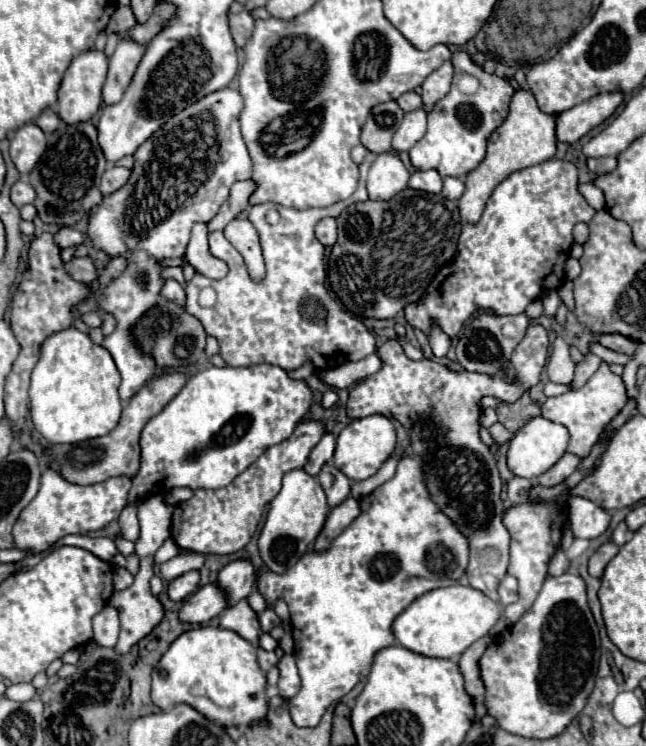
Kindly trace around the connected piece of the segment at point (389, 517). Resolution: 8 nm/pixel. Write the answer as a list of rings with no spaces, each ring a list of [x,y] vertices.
[[[402,457],[400,463],[398,463],[398,469],[396,469],[396,475],[386,481],[384,485],[380,485],[378,489],[374,489],[370,495],[362,497],[362,513],[332,541],[330,549],[324,551],[324,553],[306,553],[296,565],[294,569],[288,569],[284,575],[278,575],[278,573],[264,573],[258,577],[258,589],[260,593],[268,599],[270,605],[276,603],[278,597],[282,597],[288,607],[290,607],[290,619],[292,619],[292,639],[294,639],[294,657],[296,657],[296,665],[298,665],[298,673],[300,673],[300,679],[302,679],[302,689],[298,691],[296,697],[290,699],[290,717],[292,721],[298,725],[298,727],[316,727],[318,725],[318,719],[322,719],[322,713],[338,703],[346,693],[350,693],[356,683],[362,679],[362,677],[368,677],[370,669],[372,669],[372,661],[374,661],[374,655],[384,649],[384,647],[392,647],[396,645],[396,639],[392,635],[392,621],[396,615],[400,615],[416,597],[420,597],[422,593],[428,593],[432,589],[440,589],[440,587],[446,587],[446,585],[452,585],[458,577],[462,577],[466,573],[466,567],[468,567],[468,555],[470,555],[470,549],[468,549],[468,539],[466,535],[458,529],[458,525],[448,519],[442,509],[434,503],[434,499],[430,497],[428,493],[428,487],[426,487],[426,481],[424,481],[424,469],[422,465],[412,459],[412,457]]]

